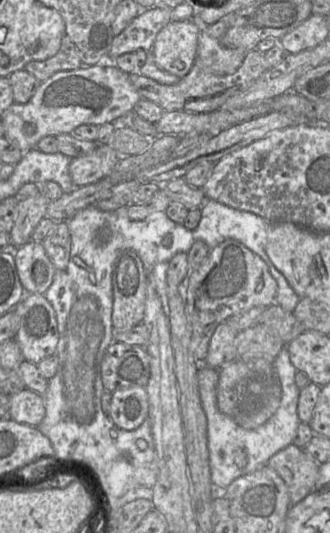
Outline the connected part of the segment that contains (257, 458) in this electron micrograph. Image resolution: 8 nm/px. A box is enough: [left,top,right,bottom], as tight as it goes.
[197,346,301,490]

